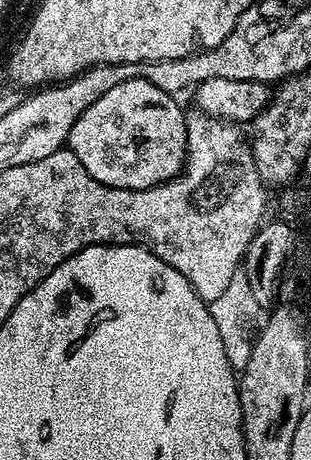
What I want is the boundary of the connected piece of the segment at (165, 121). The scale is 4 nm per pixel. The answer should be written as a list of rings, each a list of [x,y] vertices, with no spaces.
[[[144,78],[126,80],[94,100],[94,104],[90,104],[90,108],[86,108],[86,112],[74,120],[66,143],[67,149],[72,150],[78,160],[82,160],[82,168],[86,168],[94,180],[107,186],[117,186],[123,190],[145,190],[168,182],[185,169],[188,153],[186,110],[176,101],[173,95],[162,92],[162,88],[150,84]]]

